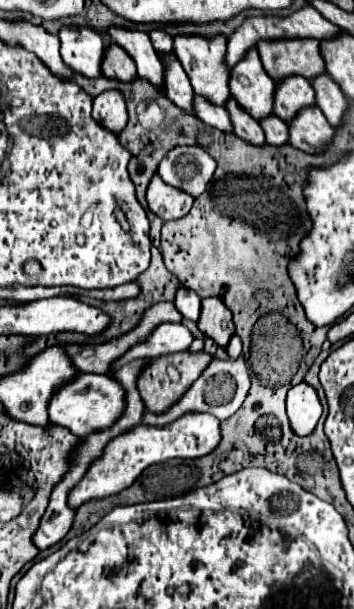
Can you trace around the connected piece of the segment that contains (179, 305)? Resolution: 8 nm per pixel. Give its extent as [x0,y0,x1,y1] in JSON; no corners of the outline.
[176,288,200,322]

